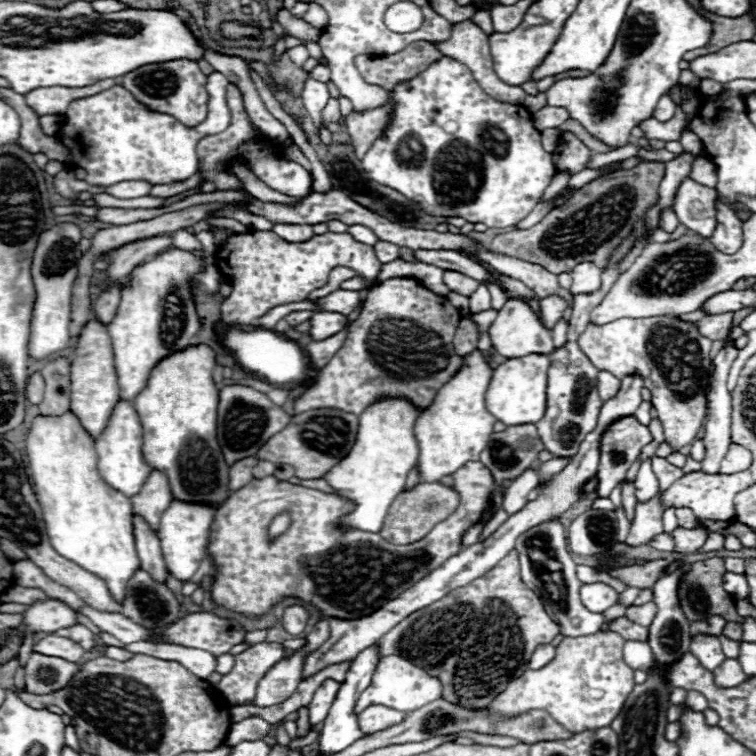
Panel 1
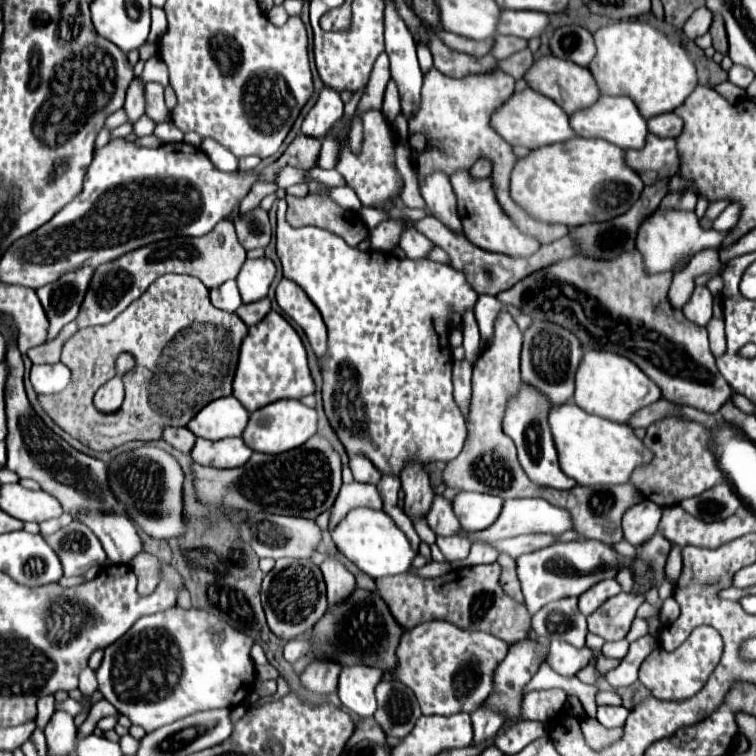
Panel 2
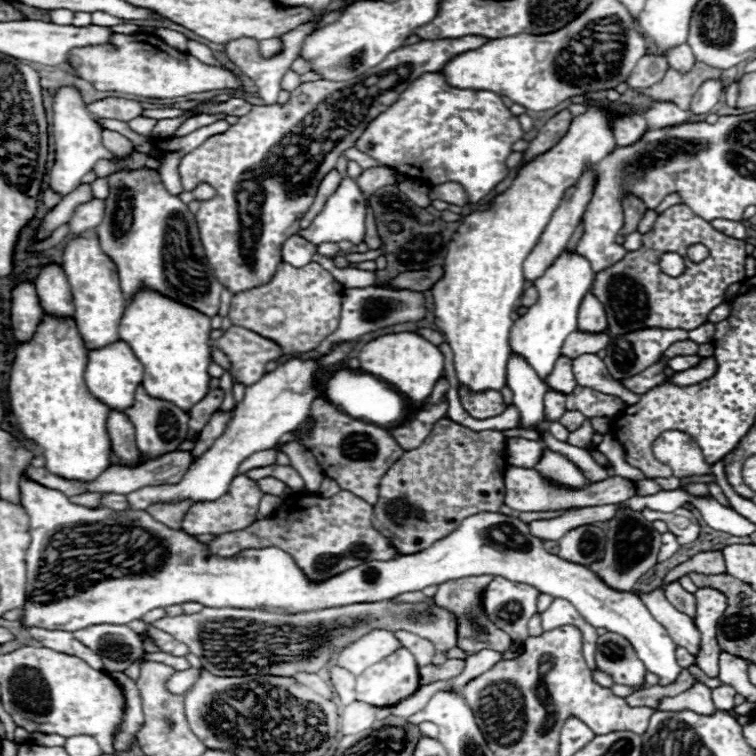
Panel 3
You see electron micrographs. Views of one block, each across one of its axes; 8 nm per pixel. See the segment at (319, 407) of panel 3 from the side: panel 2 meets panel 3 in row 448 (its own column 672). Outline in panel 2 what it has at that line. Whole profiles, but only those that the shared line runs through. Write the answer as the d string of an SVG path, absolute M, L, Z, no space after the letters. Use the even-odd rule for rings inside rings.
M638 250L618 256L618 260L590 260L588 256L576 256L558 264L552 264L546 270L538 270L524 280L520 280L510 290L498 294L498 300L508 306L518 306L530 318L550 320L568 330L572 330L582 346L588 350L608 350L630 358L650 380L654 380L662 392L662 398L674 404L692 406L706 414L716 414L722 404L732 400L734 390L716 368L714 356L708 346L708 332L702 326L690 324L680 310L672 308L668 302L668 288L672 274L664 272L658 276L648 276L642 266L642 254Z

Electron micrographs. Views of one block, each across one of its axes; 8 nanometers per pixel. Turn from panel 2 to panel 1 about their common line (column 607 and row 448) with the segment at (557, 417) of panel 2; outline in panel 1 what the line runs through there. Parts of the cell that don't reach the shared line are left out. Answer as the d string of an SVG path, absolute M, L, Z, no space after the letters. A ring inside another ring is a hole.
M474 350L472 354L464 356L466 364L456 376L440 388L432 406L420 414L414 426L414 434L418 440L418 472L420 480L424 482L440 482L444 476L454 474L470 460L480 460L480 452L486 448L488 438L492 434L492 426L496 418L486 410L484 394L490 384L492 368L480 354Z

